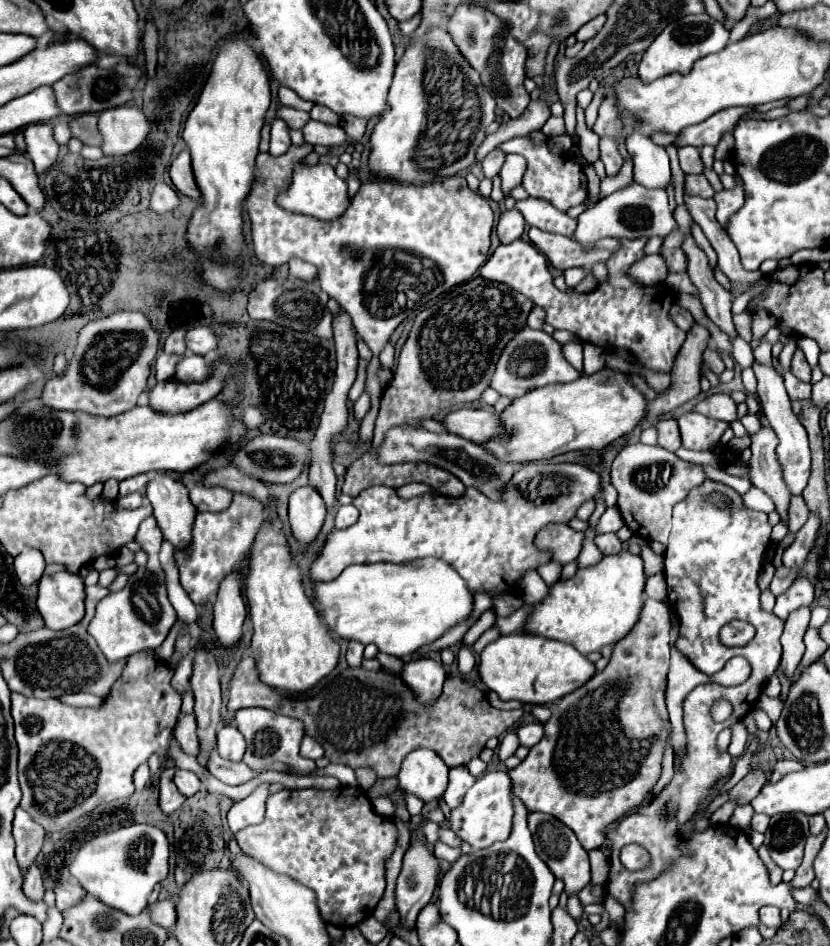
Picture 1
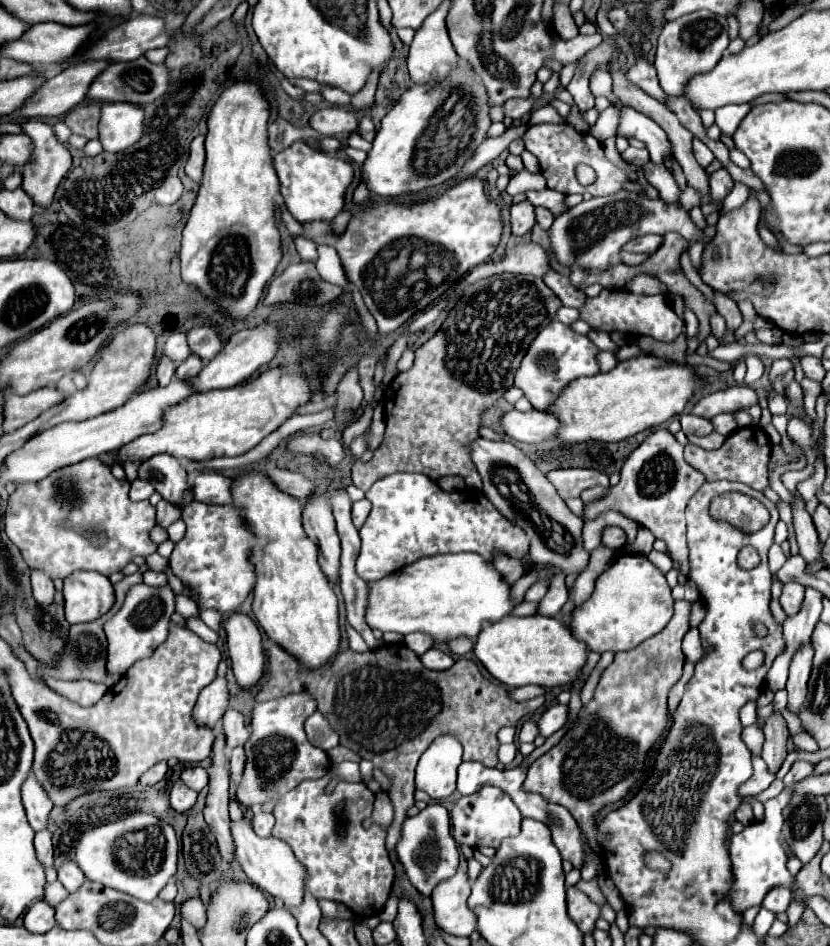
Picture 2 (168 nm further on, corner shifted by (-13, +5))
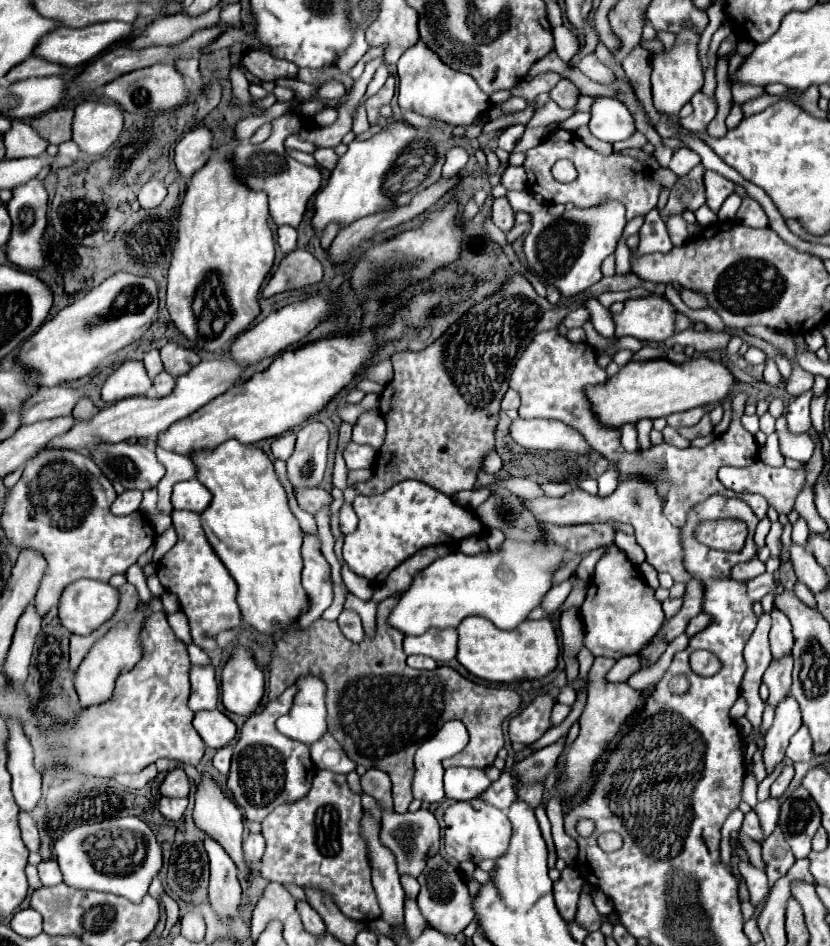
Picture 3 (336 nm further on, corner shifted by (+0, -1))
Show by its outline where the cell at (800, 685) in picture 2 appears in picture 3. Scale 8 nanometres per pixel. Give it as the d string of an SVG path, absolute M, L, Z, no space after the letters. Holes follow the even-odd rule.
M788 694L786 698L780 700L780 704L776 706L776 716L774 716L774 724L772 728L766 732L764 740L766 740L766 748L764 748L764 764L768 768L768 774L776 768L776 764L784 758L786 746L790 736L802 726L800 720L800 708L796 704L796 700Z

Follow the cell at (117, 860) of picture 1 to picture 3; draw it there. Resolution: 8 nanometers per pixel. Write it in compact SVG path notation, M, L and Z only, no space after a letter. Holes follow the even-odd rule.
M136 816L74 828L54 842L54 854L68 886L112 892L134 904L140 904L148 894L152 878L162 868L162 850L156 842L156 834Z

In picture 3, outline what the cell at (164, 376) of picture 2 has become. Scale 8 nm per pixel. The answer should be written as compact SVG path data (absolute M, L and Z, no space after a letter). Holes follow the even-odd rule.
M124 362L102 386L102 400L106 402L148 394L152 394L152 380L142 362Z

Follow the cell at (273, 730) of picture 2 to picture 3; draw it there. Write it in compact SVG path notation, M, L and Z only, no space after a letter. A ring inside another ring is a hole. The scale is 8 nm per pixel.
M290 686L276 700L270 700L264 708L248 716L234 746L228 790L232 794L232 800L244 810L244 816L248 820L262 822L264 816L272 812L272 808L284 804L286 800L298 800L300 796L304 796L316 774L314 762L310 758L310 748L280 734L276 728L276 720L288 714L294 706L296 692L296 686Z

